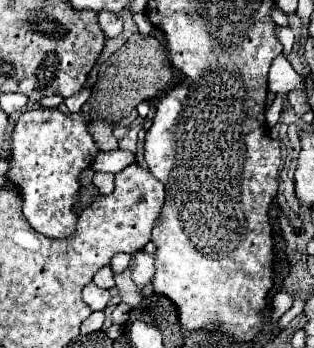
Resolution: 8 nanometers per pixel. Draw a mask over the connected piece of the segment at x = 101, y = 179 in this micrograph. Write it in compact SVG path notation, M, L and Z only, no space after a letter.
M95 172L93 184L99 188L99 194L109 194L114 189L114 174Z

